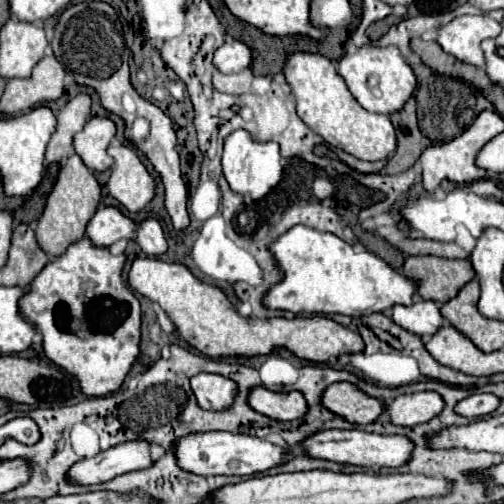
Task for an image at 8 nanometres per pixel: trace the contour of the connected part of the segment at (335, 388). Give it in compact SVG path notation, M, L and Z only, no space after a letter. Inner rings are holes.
M335 382L325 388L321 404L351 424L371 424L381 416L381 400L369 398L349 382Z

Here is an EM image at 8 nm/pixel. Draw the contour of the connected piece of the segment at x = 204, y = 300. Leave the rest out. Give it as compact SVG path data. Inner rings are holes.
M137 258L129 270L129 286L141 296L157 302L175 324L179 338L211 358L257 356L269 354L273 348L283 346L303 360L327 362L329 358L361 352L365 348L361 336L321 316L269 320L243 318L237 314L221 288L197 280L183 264L167 264L155 258Z

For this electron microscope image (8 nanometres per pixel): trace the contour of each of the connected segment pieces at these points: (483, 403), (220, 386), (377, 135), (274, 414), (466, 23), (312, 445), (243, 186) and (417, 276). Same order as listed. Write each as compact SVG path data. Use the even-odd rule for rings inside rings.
M473 394L455 404L455 412L465 418L479 418L487 416L497 408L499 400L493 394Z
M197 374L191 380L191 390L203 410L221 410L231 404L229 382L217 374Z
M295 52L287 58L283 74L295 96L299 118L325 142L349 152L359 160L369 162L387 160L393 154L397 140L389 116L367 112L363 106L359 106L359 102L347 90L341 76L337 76L337 68L331 60L327 60L321 54Z
M263 386L251 388L251 392L247 396L247 404L255 412L259 412L259 414L271 418L271 420L301 418L305 414L305 408L307 408L305 398L299 392L277 394L277 392L271 392L271 390L263 388Z
M457 16L449 24L437 30L437 44L457 60L485 68L485 56L481 42L495 38L501 32L501 24L487 16Z
M325 430L317 432L317 436L311 436L309 440L303 442L303 452L313 456L313 458L323 458L323 460L333 460L339 464L355 464L355 466L365 466L365 468L397 468L403 466L411 460L413 454L413 442L411 438L403 434L369 434L363 430Z
M243 128L231 132L223 144L223 174L233 192L249 194L253 200L261 200L271 188L275 188L283 174L277 142L255 142Z
M411 256L403 264L403 274L417 284L423 300L449 302L457 292L475 278L469 260L445 260L437 256Z

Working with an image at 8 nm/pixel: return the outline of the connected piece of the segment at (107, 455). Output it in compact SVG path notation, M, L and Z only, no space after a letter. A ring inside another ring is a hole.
M143 438L117 444L105 452L99 452L93 458L77 462L69 470L69 480L75 484L89 486L89 484L107 482L125 472L149 468L153 466L151 446L153 442L147 442Z

